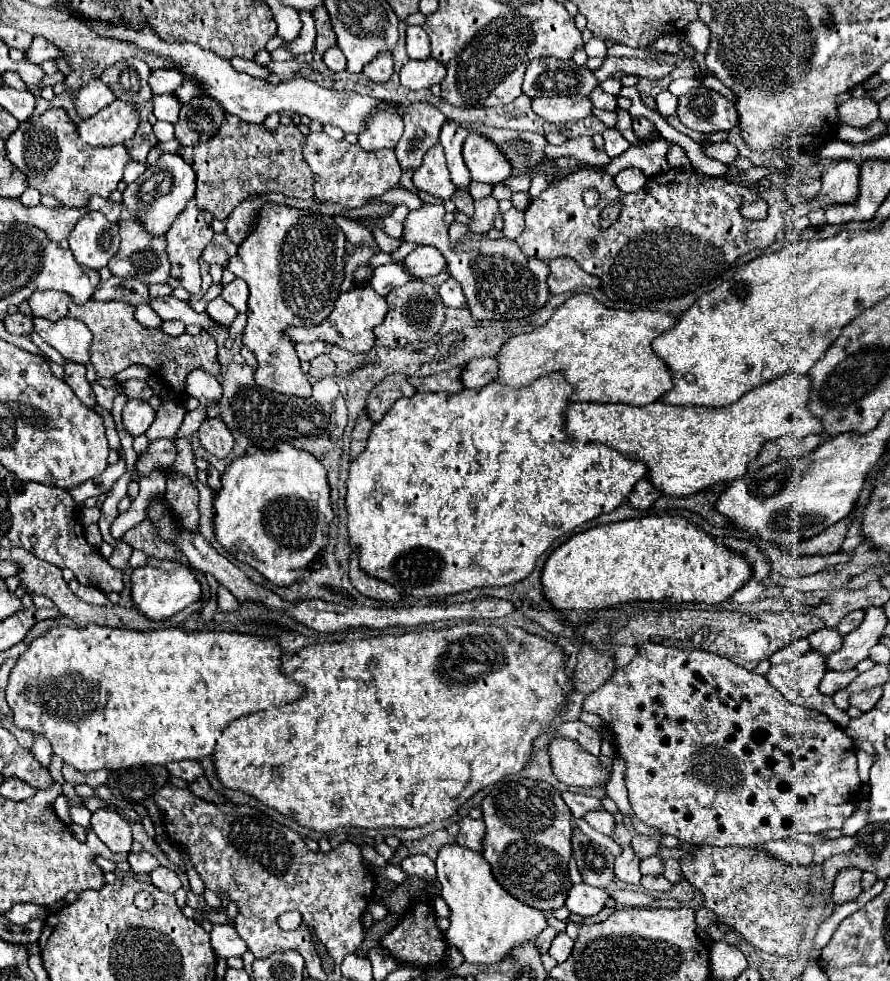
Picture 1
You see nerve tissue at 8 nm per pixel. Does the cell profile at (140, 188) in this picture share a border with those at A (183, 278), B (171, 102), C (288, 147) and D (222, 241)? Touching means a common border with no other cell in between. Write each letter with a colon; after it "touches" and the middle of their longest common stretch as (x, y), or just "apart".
A: touches (178, 215)
B: apart
C: touches (192, 170)
D: apart

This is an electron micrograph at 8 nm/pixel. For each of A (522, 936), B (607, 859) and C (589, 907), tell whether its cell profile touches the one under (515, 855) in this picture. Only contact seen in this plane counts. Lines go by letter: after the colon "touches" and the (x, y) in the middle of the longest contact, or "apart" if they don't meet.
A: touches (508, 891)
B: touches (571, 841)
C: touches (567, 894)

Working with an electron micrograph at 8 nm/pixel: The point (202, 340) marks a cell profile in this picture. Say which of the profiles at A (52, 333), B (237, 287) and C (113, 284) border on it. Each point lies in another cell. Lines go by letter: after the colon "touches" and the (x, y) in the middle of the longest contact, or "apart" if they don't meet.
A: touches (78, 320)
B: apart
C: touches (113, 300)

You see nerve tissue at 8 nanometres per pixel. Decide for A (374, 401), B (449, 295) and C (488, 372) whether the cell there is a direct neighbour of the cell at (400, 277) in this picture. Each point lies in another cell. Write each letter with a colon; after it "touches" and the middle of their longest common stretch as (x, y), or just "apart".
A: apart
B: apart
C: apart

